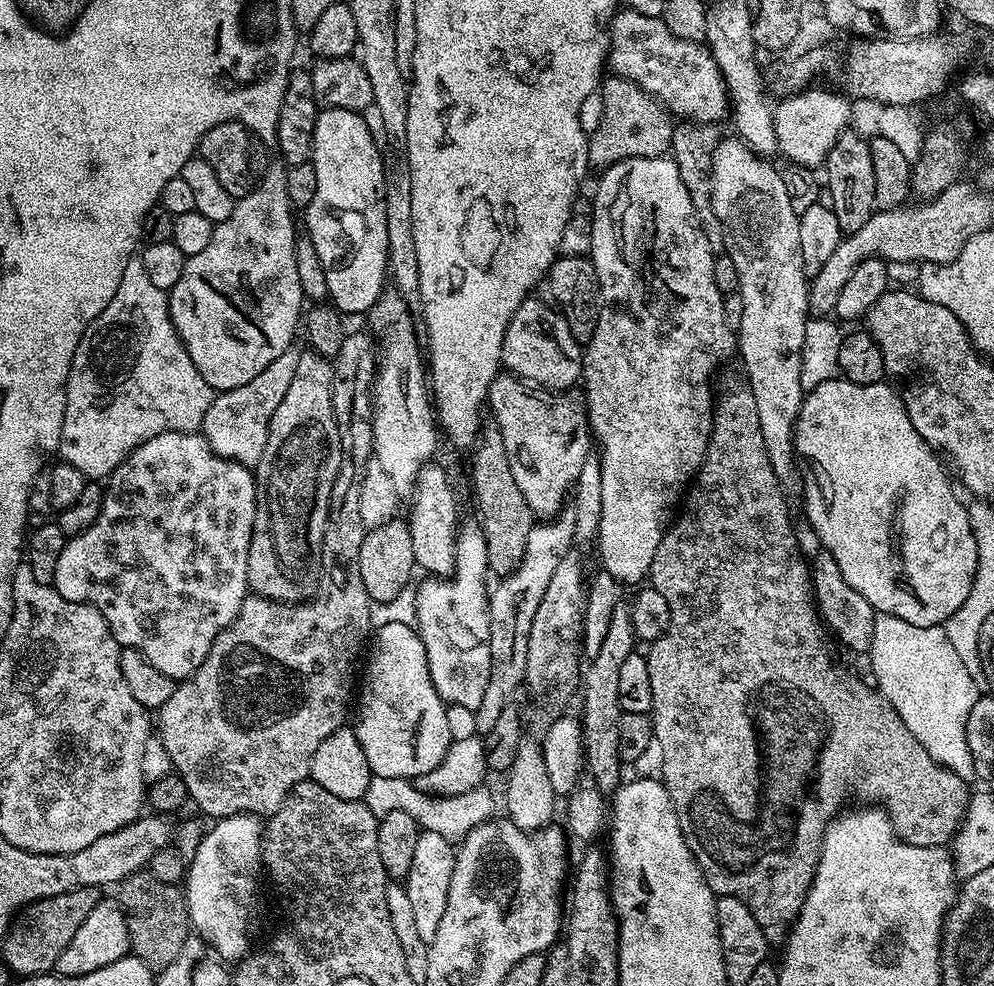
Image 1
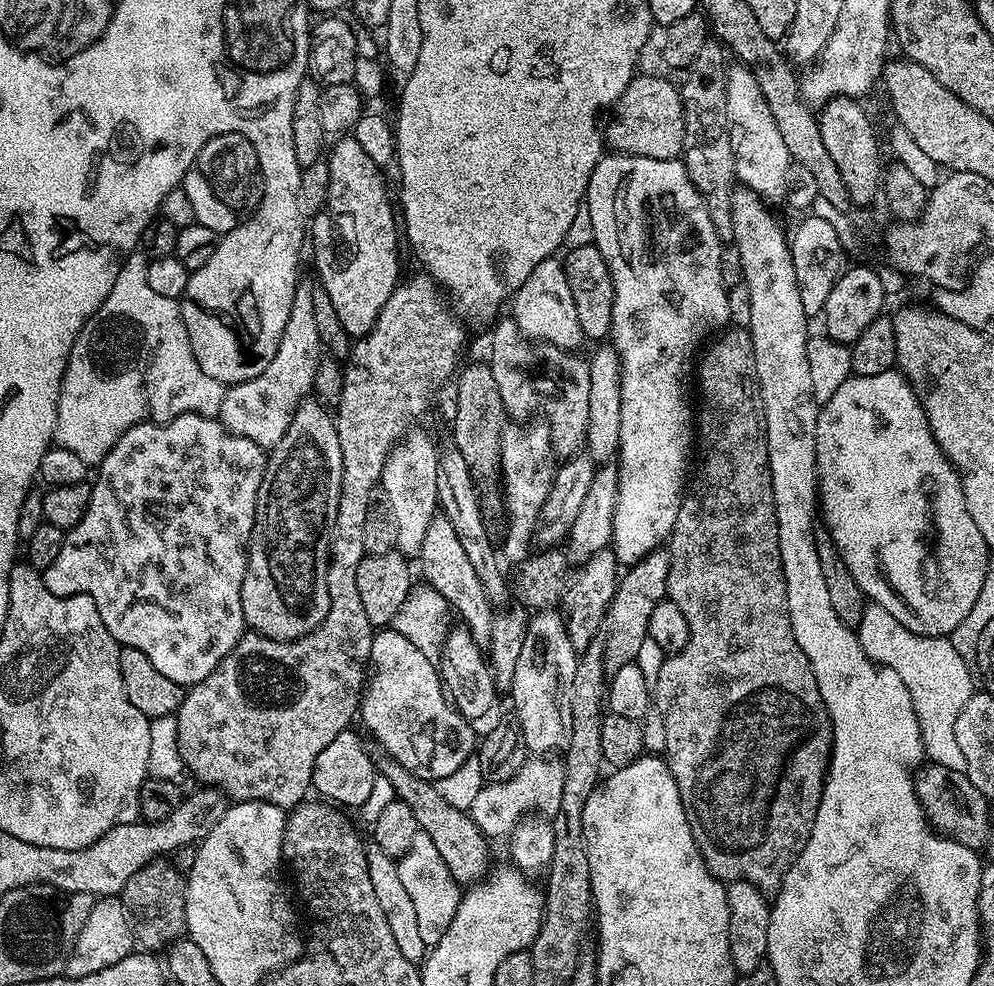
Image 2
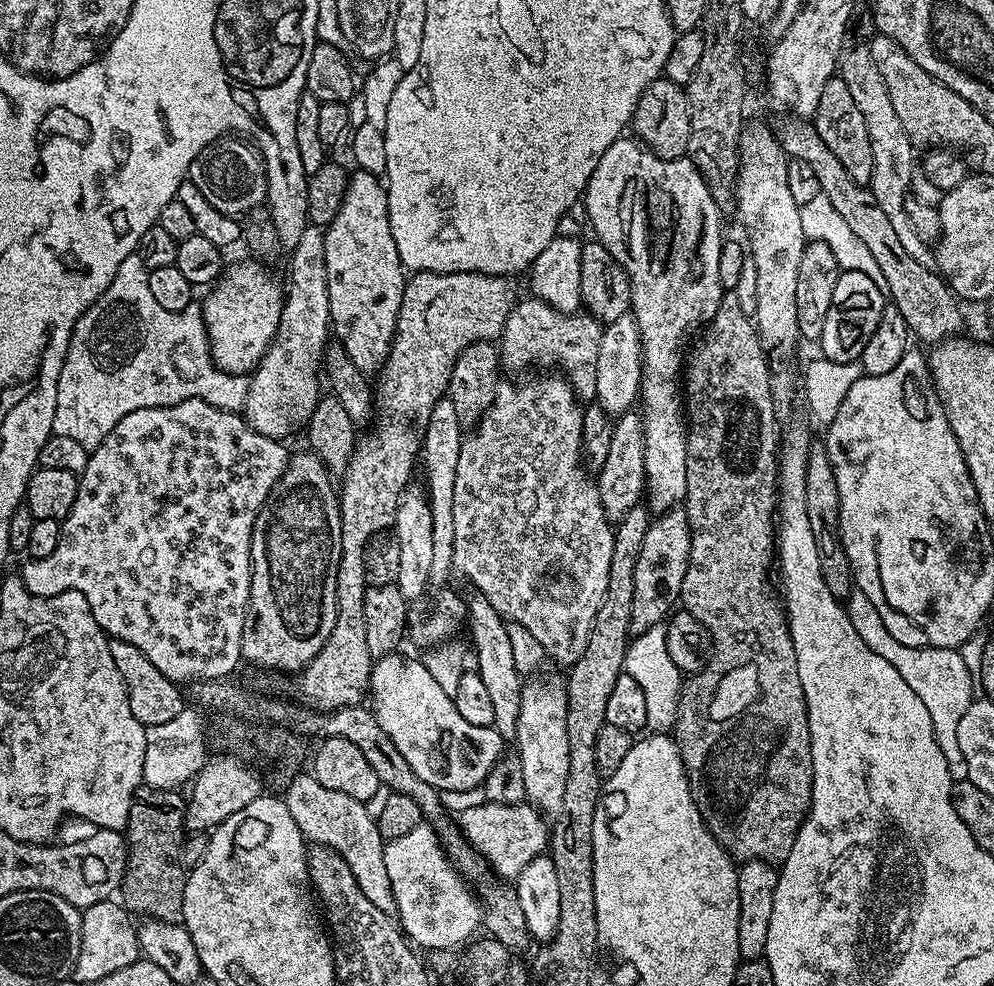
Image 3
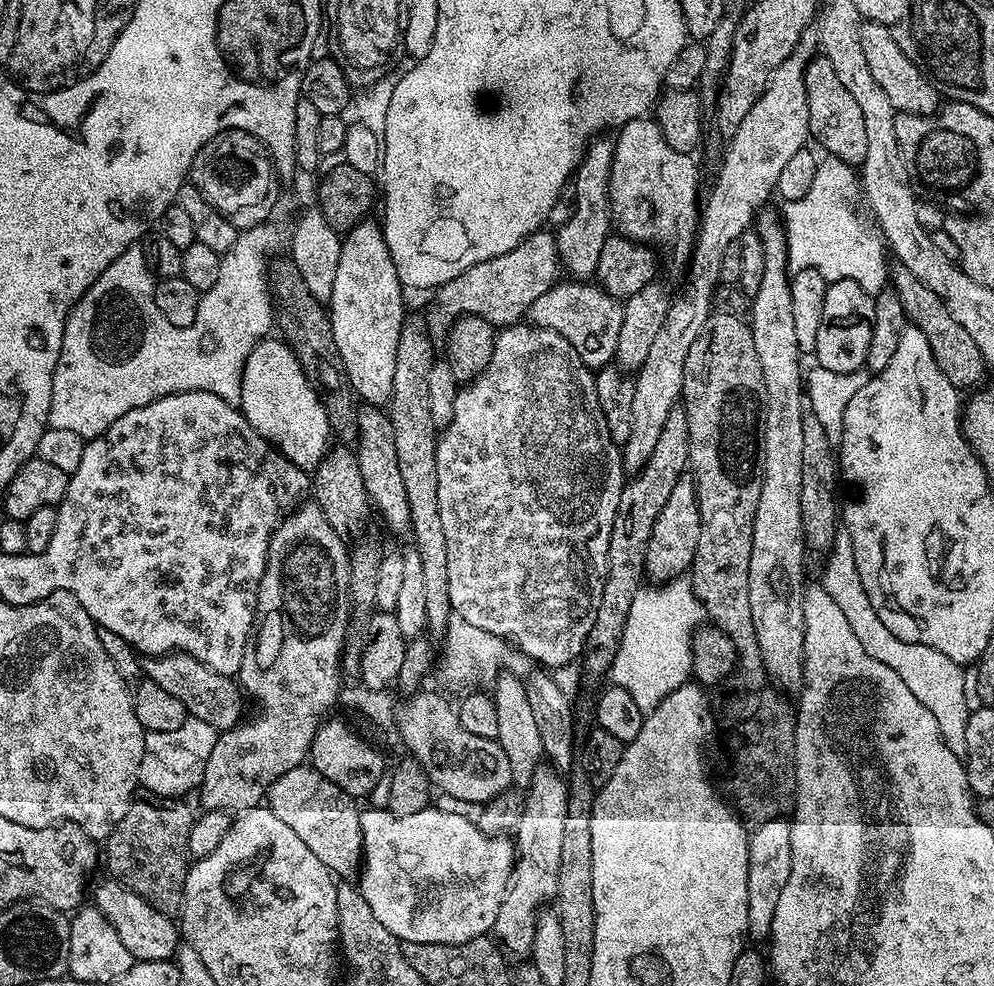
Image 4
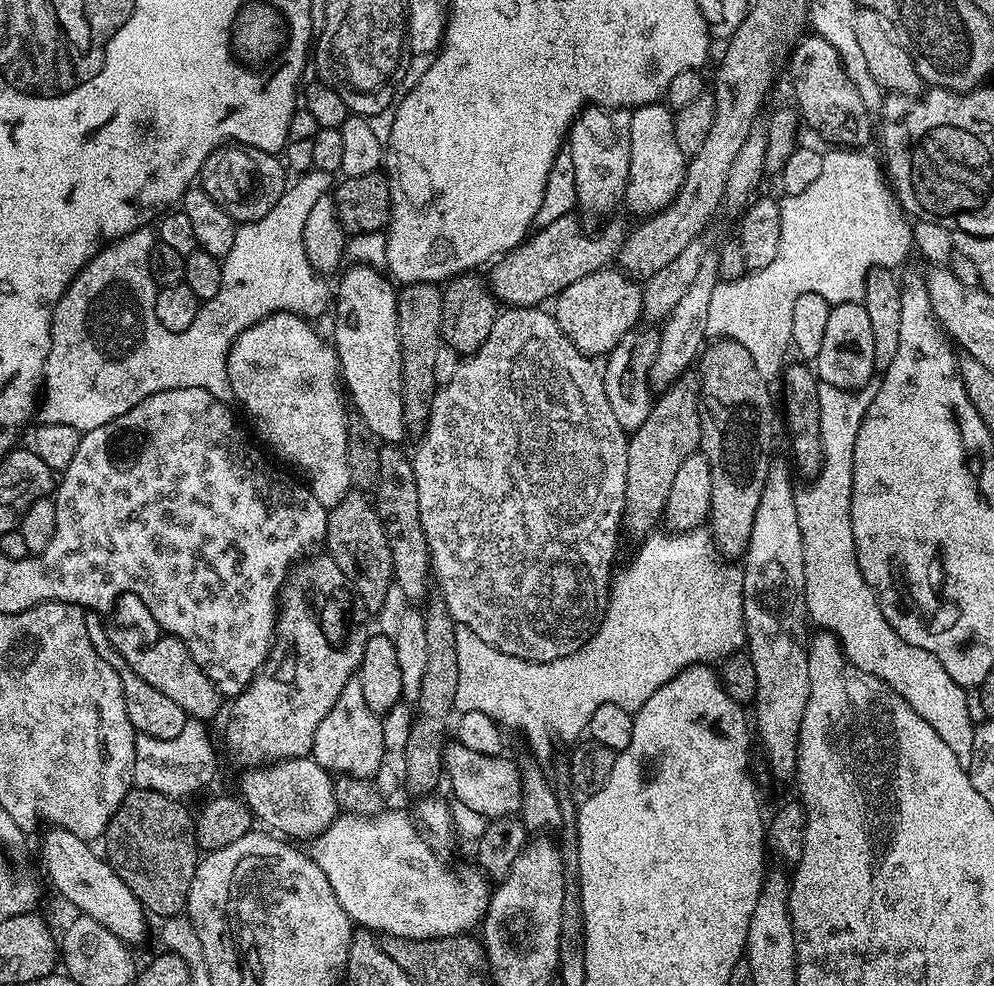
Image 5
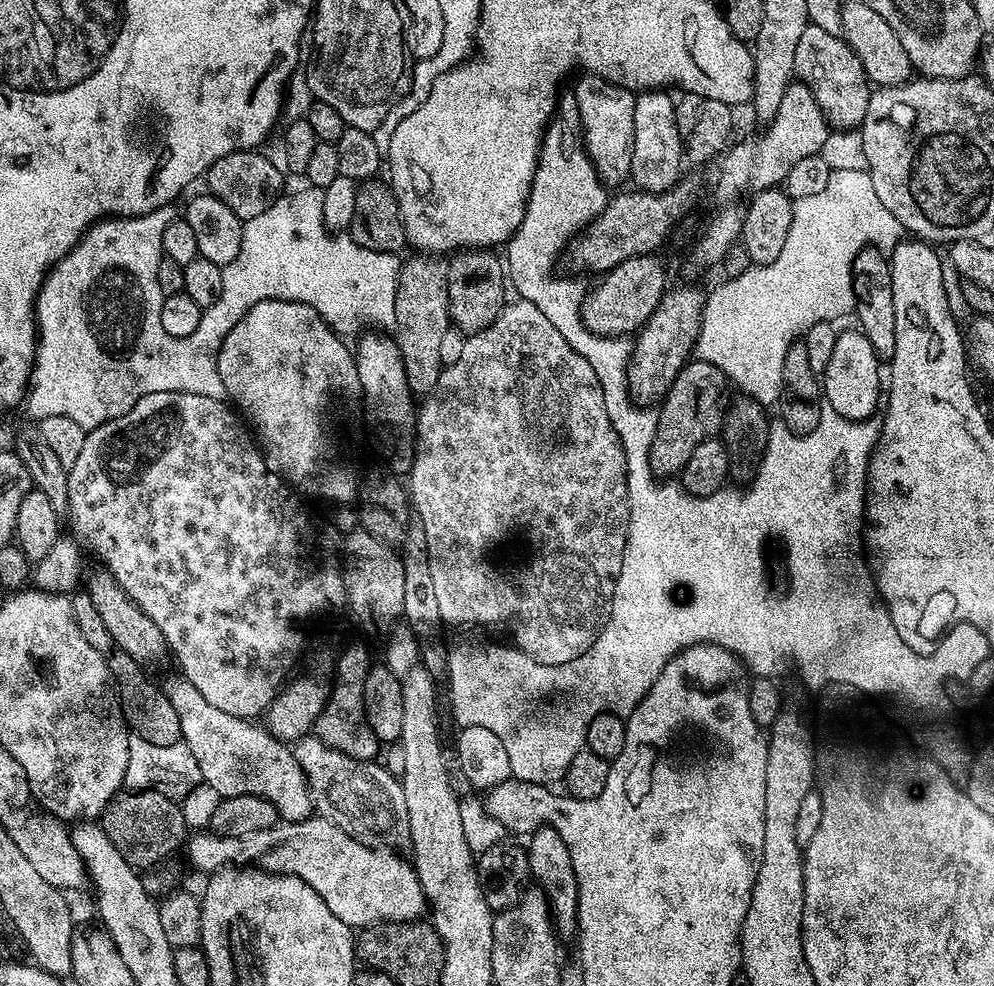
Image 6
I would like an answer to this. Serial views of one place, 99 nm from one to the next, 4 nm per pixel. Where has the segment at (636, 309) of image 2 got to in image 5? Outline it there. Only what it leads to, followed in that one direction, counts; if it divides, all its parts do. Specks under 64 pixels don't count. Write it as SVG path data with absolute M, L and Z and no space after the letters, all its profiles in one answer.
M663 103L643 104L630 118L630 178L624 191L626 208L632 212L655 214L675 200L684 181L686 158L674 138L673 109Z

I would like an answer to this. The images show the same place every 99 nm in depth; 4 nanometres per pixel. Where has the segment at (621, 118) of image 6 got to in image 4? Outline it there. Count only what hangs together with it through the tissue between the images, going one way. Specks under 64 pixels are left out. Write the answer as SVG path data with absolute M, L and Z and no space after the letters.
M596 138L588 145L588 149L584 151L584 156L580 160L580 165L574 173L574 188L576 184L576 209L570 212L570 215L559 225L560 229L555 229L556 249L560 255L560 262L565 273L568 272L569 277L575 278L577 281L584 282L589 278L595 277L596 267L598 266L598 253L602 251L602 242L606 242L606 238L613 231L612 210L608 199L608 179L610 178L610 170L614 162L615 143L608 138Z

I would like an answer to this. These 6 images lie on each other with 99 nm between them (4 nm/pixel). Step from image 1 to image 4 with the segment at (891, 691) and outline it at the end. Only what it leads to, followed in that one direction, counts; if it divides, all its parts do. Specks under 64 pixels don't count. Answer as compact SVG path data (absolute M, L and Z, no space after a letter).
M846 530L836 533L836 540L833 542L830 551L827 553L828 565L824 568L822 583L824 589L838 602L838 607L842 609L842 614L846 614L846 622L850 622L850 627L854 630L854 635L858 637L858 642L862 642L862 650L870 654L870 658L878 658L878 662L886 662L906 686L910 686L914 698L938 718L938 730L942 730L942 738L950 750L961 758L967 757L966 750L966 722L970 715L968 708L968 696L970 700L970 690L964 685L965 669L961 665L955 664L942 650L934 650L930 646L921 644L911 644L905 640L899 640L878 618L874 606L870 606L870 598L862 586L862 578L858 578L858 565L854 563L854 546L850 542L850 534Z

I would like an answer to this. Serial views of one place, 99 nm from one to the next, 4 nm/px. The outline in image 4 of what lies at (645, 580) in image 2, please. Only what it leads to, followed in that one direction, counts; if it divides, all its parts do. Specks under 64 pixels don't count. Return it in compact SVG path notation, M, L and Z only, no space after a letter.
M685 474L678 478L678 482L674 482L670 498L666 506L662 506L658 519L654 522L654 530L646 546L644 571L647 579L652 582L667 582L683 577L691 569L699 533L700 511L696 483L693 482L691 475Z

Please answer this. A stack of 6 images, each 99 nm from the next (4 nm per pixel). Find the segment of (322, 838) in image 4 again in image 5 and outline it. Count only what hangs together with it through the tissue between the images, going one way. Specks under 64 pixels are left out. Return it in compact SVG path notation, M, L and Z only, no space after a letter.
M308 756L253 767L241 778L238 792L250 806L253 817L265 824L261 824L265 829L293 841L308 842L321 836L338 815L333 777Z

